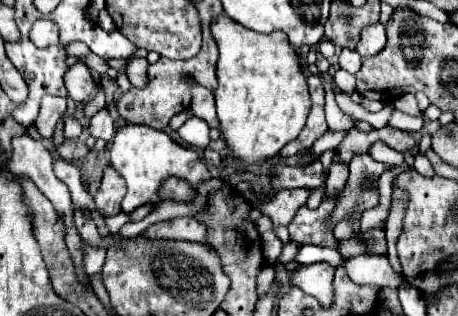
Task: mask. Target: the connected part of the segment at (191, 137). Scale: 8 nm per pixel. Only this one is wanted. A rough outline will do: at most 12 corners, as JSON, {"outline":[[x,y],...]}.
{"outline":[[196,116],[178,128],[186,144],[204,148],[210,142],[208,124]]}

